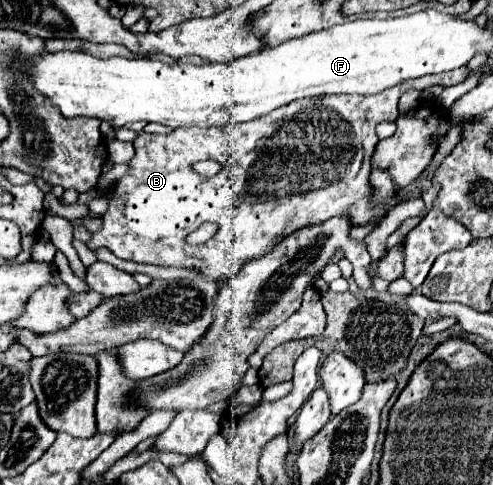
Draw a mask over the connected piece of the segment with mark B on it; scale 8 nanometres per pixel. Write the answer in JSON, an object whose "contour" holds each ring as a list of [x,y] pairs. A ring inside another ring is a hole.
{"contour":[[[454,70],[438,76],[408,80],[374,96],[326,94],[318,98],[294,100],[288,106],[276,108],[274,112],[244,124],[226,124],[216,128],[178,128],[168,136],[140,132],[134,140],[136,154],[128,162],[130,170],[112,188],[112,198],[108,210],[102,216],[102,226],[92,234],[86,246],[92,252],[98,248],[108,248],[122,260],[194,268],[206,274],[210,280],[230,280],[230,276],[238,276],[246,260],[266,256],[266,252],[272,252],[282,238],[290,236],[290,232],[296,232],[298,228],[322,224],[334,216],[344,214],[350,218],[352,226],[368,226],[370,222],[378,224],[388,214],[388,210],[406,200],[402,196],[392,196],[388,202],[372,204],[370,200],[374,186],[370,184],[370,178],[358,178],[362,162],[364,174],[370,174],[368,160],[376,148],[374,128],[378,126],[378,120],[398,118],[398,98],[406,90],[424,90],[432,84],[456,84],[464,78],[468,78],[468,70]],[[198,160],[218,160],[222,170],[214,178],[204,178],[192,170],[192,164]],[[204,222],[216,222],[218,232],[204,244],[188,244],[186,236]]]}

